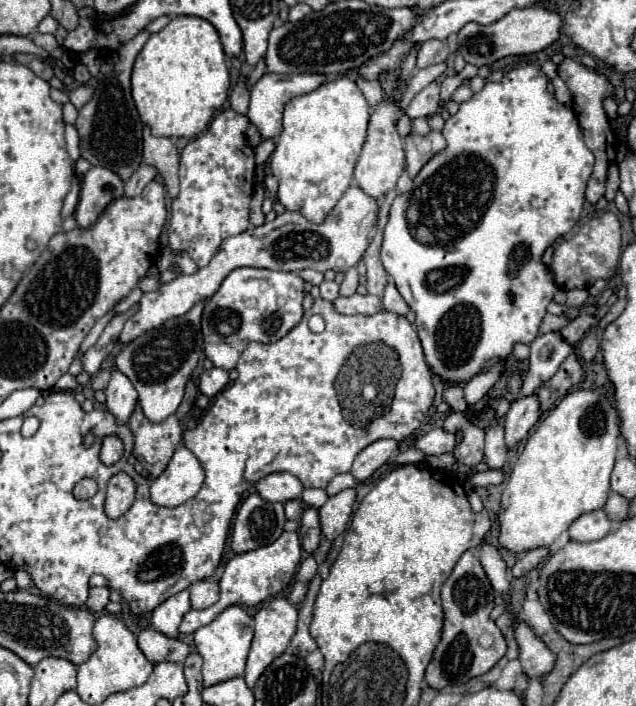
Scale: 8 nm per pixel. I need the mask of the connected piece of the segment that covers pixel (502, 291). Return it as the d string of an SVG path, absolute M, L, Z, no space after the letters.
M526 64L526 66L510 70L510 72L506 72L502 76L500 82L486 82L486 86L480 92L472 94L470 100L460 102L460 108L458 108L456 114L448 116L448 120L446 120L446 124L442 128L442 136L448 142L446 148L442 152L438 152L436 156L432 156L430 162L418 172L418 176L414 178L414 188L410 192L404 192L404 194L395 188L384 195L385 203L378 205L376 228L370 234L368 246L370 246L372 238L376 236L380 218L384 216L382 244L380 244L378 258L380 258L382 268L388 274L388 282L390 280L394 282L396 290L400 290L402 298L410 306L410 316L406 316L406 319L418 332L428 366L432 368L434 374L442 376L444 380L468 382L478 372L482 372L488 362L510 358L514 344L518 344L518 342L530 344L538 336L540 322L546 316L546 306L552 302L552 296L558 290L558 286L554 284L554 278L550 276L550 270L540 262L540 256L554 240L558 240L560 236L570 232L572 226L578 222L582 206L584 206L586 180L590 178L590 172L592 172L592 166L594 166L594 154L586 148L586 144L582 140L582 130L580 130L580 124L578 124L574 112L568 110L566 106L562 106L560 102L556 102L556 98L548 92L548 78L542 72L542 68L536 66L536 64Z

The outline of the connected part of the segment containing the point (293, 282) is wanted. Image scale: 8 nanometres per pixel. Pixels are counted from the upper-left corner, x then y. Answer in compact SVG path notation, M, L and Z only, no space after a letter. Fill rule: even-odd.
M262 268L232 270L218 292L206 300L202 312L204 354L214 366L232 370L250 342L270 344L286 336L302 320L304 280L296 272L276 272Z

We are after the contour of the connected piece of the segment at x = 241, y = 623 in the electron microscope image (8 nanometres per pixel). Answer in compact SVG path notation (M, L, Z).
M230 606L216 620L212 620L210 624L206 624L204 628L198 628L194 632L194 642L196 642L198 654L204 658L202 676L204 676L206 686L214 686L218 682L244 676L250 642L254 638L254 628L252 626L254 626L252 616L248 616L248 612L244 608Z

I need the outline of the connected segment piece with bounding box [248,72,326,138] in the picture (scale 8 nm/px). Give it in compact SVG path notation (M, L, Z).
M266 72L254 86L252 86L252 96L250 96L250 110L248 118L250 122L262 132L262 138L276 138L282 130L282 112L286 102L290 102L294 96L308 94L316 90L320 84L326 82L324 74L272 74Z

